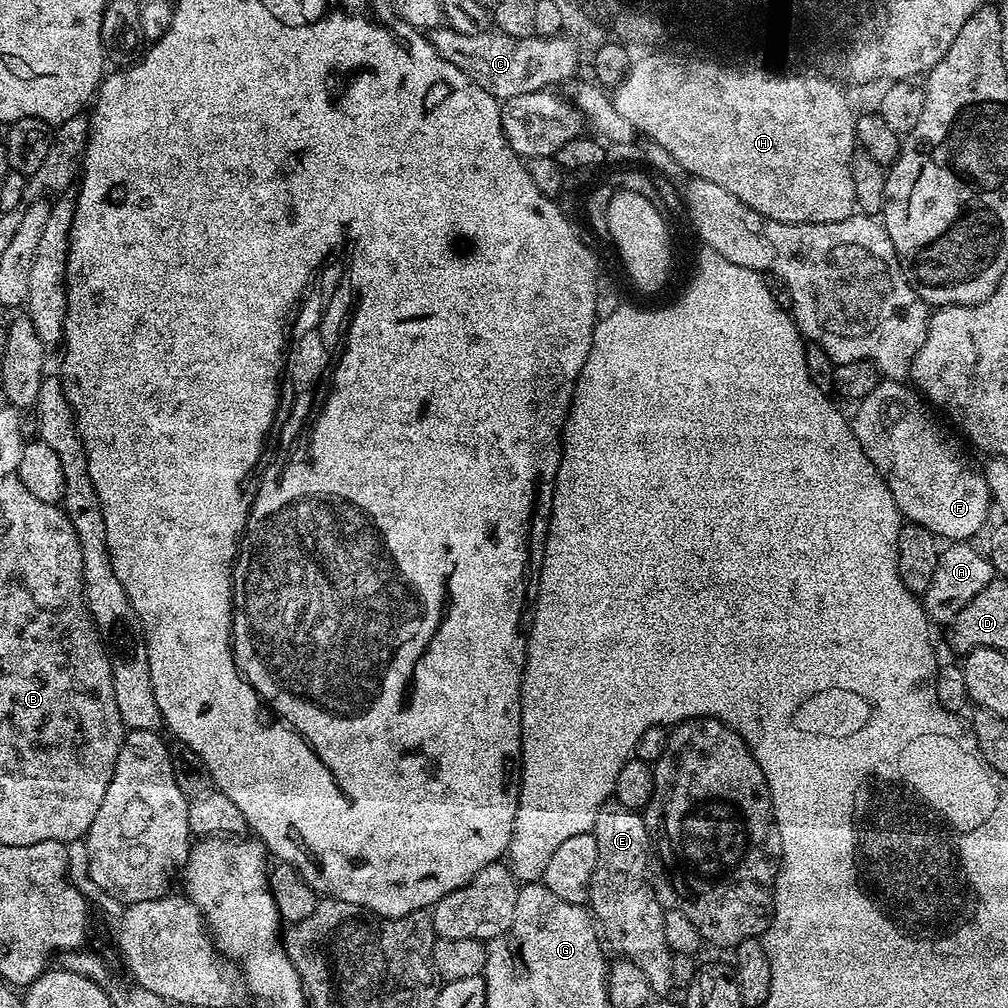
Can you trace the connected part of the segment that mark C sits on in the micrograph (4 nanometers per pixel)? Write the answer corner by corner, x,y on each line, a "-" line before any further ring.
449,26
431,29
430,39
434,50
458,66
482,90
503,102
515,95
530,94
532,91
545,91
550,84
560,84
563,80
571,81
576,72
577,49
573,47
567,35
551,37
538,35
508,36
499,30
489,30
480,34
462,34

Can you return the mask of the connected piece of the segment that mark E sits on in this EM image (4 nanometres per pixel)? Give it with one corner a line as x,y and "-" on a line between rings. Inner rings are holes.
615,798
608,800
598,810
598,818
591,830
598,842
598,862
592,875
592,884
588,887
587,903
595,923
602,929
603,935
620,951
625,960
631,960
646,974
653,993
668,994
674,988
671,974
672,951
666,942
664,913
660,899
656,896
653,881
648,881
648,852
650,856
650,837
643,815
635,808
622,806

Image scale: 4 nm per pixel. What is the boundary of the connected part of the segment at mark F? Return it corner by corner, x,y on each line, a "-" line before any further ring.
881,379
880,385
866,398
855,405
856,420
851,421
852,432
858,438
866,458
883,478
901,517
909,524
917,524
930,530
944,542
968,542
980,531
985,531
988,511
993,511
992,496
984,481
983,471
972,464
956,449
956,444
936,425
936,420
927,412
925,401
907,383

